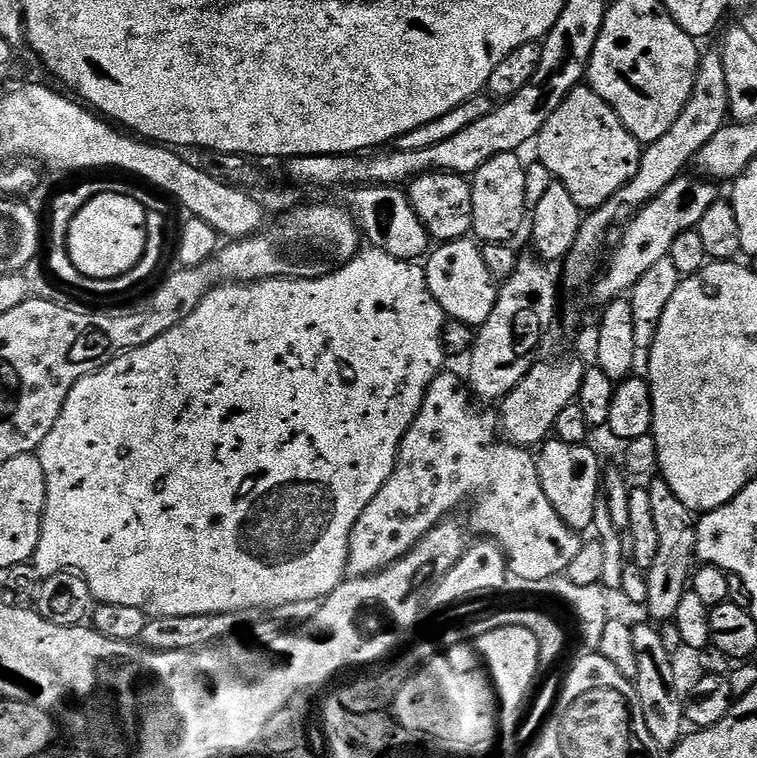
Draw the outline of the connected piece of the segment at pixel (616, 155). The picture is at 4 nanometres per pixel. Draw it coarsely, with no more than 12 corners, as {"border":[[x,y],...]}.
{"border":[[590,86],[536,135],[581,210],[634,174],[642,145]]}

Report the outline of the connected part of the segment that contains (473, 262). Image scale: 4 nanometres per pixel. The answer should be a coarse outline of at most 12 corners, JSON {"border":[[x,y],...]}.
{"border":[[472,238],[433,247],[423,265],[445,317],[479,329],[497,281]]}

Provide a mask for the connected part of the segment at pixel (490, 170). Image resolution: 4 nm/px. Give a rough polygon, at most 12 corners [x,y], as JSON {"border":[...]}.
{"border":[[526,164],[473,172],[471,235],[507,244],[526,224]]}

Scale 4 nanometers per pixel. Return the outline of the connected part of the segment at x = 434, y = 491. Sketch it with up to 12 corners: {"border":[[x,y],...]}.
{"border":[[449,370],[362,510],[349,577],[468,520],[520,580],[567,573],[581,533],[536,456]]}

